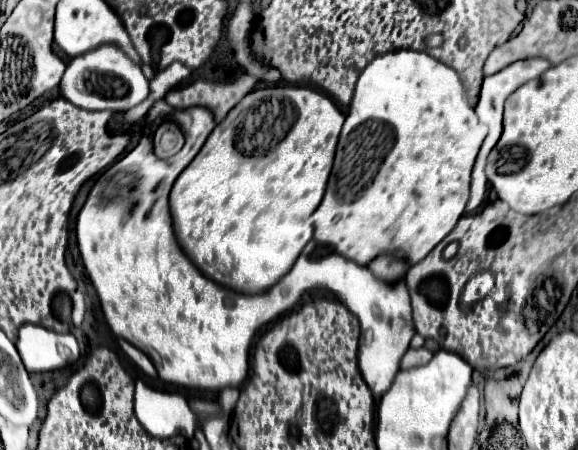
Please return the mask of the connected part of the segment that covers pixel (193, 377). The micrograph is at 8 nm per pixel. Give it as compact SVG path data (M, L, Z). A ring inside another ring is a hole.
M197 106L189 108L187 114L191 116L191 126L185 130L183 150L159 160L153 148L139 148L137 144L97 178L77 216L75 232L80 255L111 332L149 354L163 382L211 392L227 386L237 388L247 378L249 346L255 332L263 324L289 312L305 290L327 288L333 290L361 322L357 366L373 398L379 400L383 392L389 390L399 372L399 362L415 336L405 282L389 288L389 284L375 278L369 268L339 258L339 254L329 254L319 260L299 256L293 268L275 286L255 296L237 294L205 278L177 244L169 214L169 190L175 178L187 168L215 128L209 110ZM127 174L133 178L123 184L119 178ZM105 186L115 188L109 198L103 196Z

